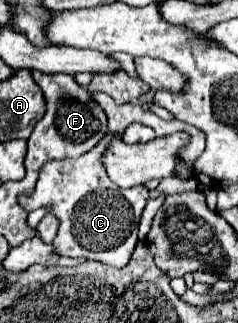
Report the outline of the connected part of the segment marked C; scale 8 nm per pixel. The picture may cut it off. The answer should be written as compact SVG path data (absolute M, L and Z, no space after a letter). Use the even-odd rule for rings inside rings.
M106 135L92 151L72 161L48 161L40 169L34 193L20 195L18 201L28 212L37 207L52 207L52 215L60 219L60 229L54 239L54 247L60 255L88 257L114 267L124 267L138 241L138 221L148 201L148 189L144 185L120 189L108 179L100 159L110 141L112 137Z

